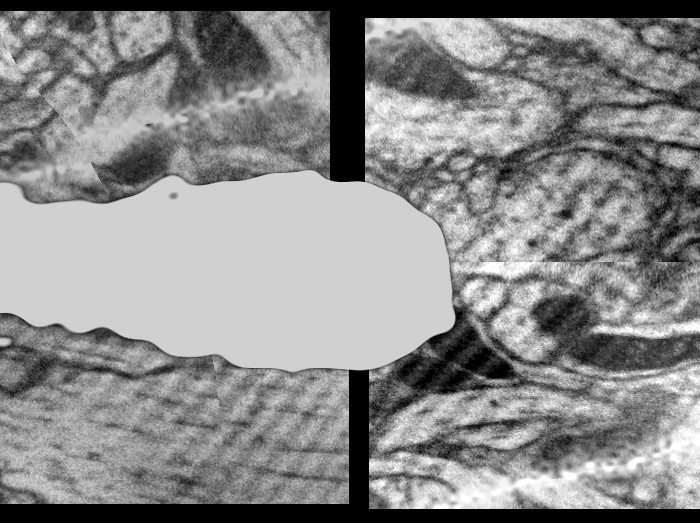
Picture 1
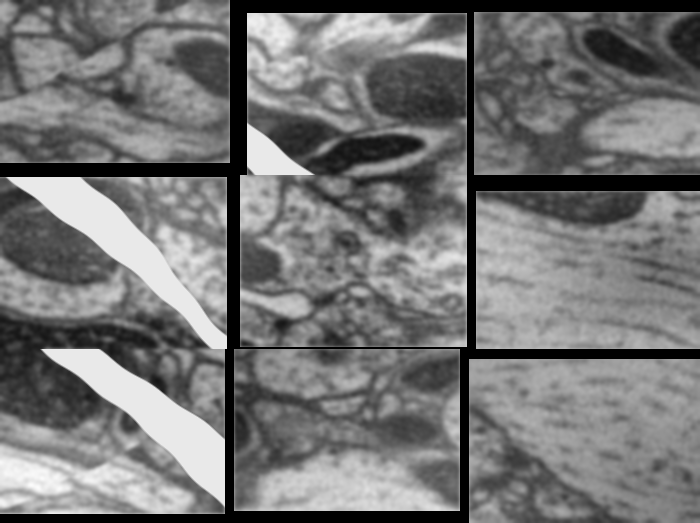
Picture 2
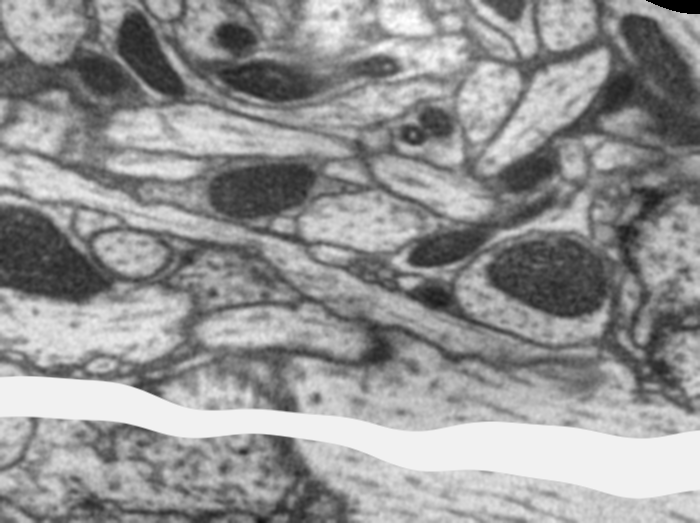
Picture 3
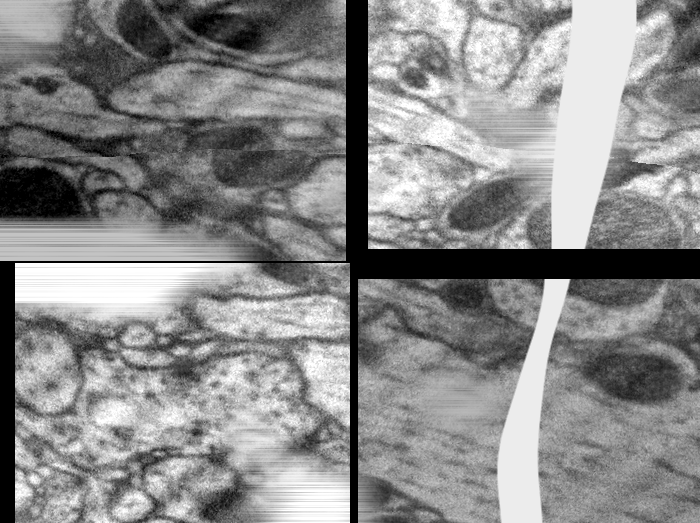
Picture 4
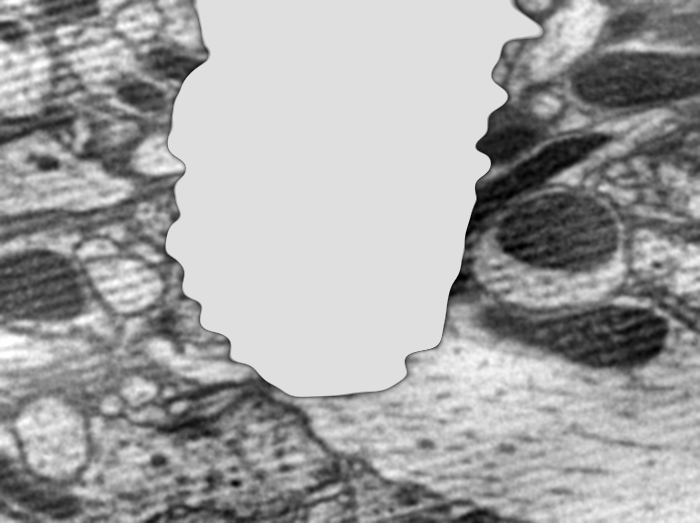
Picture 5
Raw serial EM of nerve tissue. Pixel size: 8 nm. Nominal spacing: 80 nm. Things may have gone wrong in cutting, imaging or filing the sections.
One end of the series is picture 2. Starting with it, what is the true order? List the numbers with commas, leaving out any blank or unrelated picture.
2, 5, 4, 3, 1

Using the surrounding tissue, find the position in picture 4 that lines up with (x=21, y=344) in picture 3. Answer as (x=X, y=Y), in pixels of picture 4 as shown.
(x=52, y=312)

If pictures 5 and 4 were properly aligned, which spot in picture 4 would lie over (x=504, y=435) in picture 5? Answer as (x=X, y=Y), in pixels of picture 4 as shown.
(x=482, y=453)

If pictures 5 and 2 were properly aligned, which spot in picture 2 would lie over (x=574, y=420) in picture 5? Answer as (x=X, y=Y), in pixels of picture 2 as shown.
(x=536, y=271)

